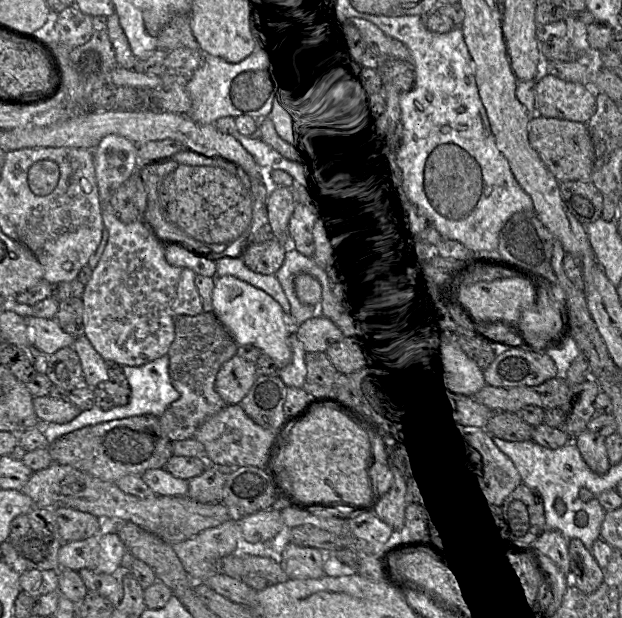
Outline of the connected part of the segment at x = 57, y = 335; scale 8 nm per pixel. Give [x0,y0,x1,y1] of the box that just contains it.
[24,317,75,356]

